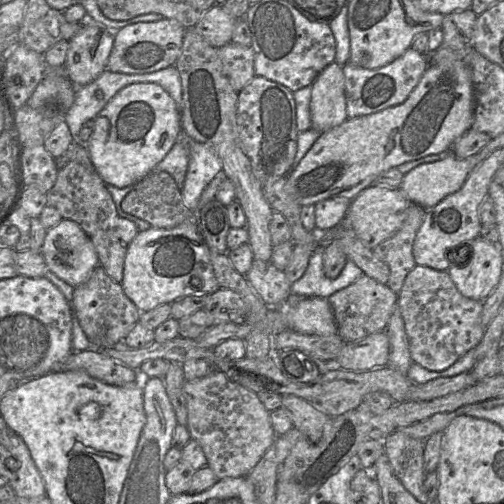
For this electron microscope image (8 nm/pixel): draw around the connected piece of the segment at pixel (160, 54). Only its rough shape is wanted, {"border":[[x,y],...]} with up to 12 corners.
{"border":[[163,18],[114,32],[107,70],[175,65],[185,30]]}

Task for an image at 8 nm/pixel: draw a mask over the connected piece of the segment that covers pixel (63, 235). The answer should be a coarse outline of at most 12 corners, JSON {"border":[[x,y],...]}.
{"border":[[72,220],[47,230],[49,271],[74,288],[99,265],[88,235]]}

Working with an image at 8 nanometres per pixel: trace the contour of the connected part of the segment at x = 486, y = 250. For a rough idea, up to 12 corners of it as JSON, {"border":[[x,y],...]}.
{"border":[[476,237],[447,272],[465,297],[484,301],[499,282],[498,244]]}

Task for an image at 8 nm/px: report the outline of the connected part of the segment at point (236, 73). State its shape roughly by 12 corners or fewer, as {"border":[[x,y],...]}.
{"border":[[251,46],[218,48],[225,76],[237,92],[255,77]]}

